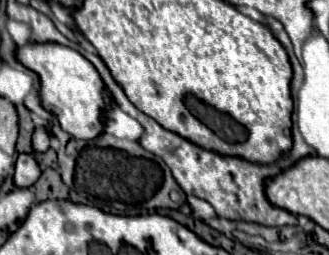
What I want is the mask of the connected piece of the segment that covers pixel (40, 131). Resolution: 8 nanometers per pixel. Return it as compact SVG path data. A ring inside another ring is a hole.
M37 128L33 132L33 150L35 152L45 152L49 148L49 132L45 128Z

